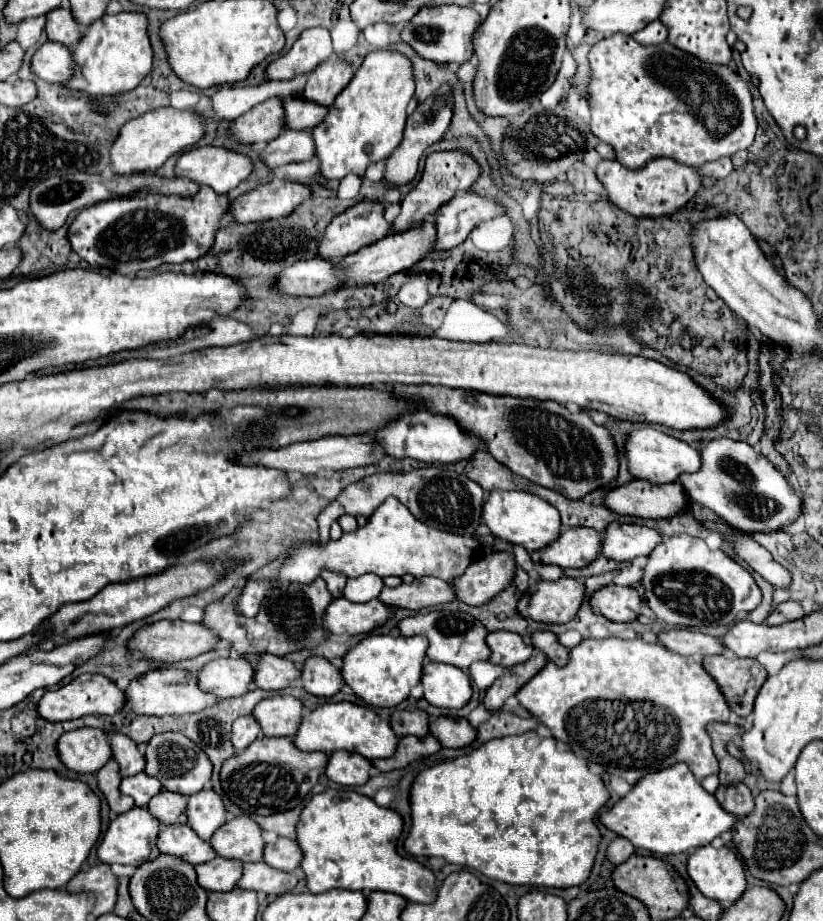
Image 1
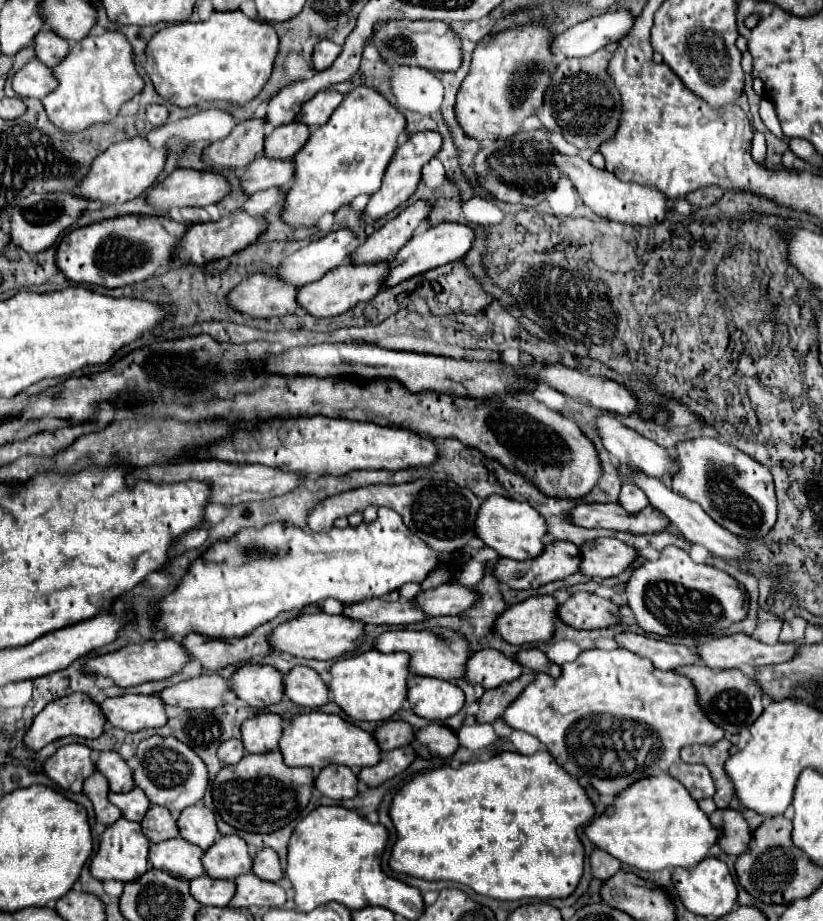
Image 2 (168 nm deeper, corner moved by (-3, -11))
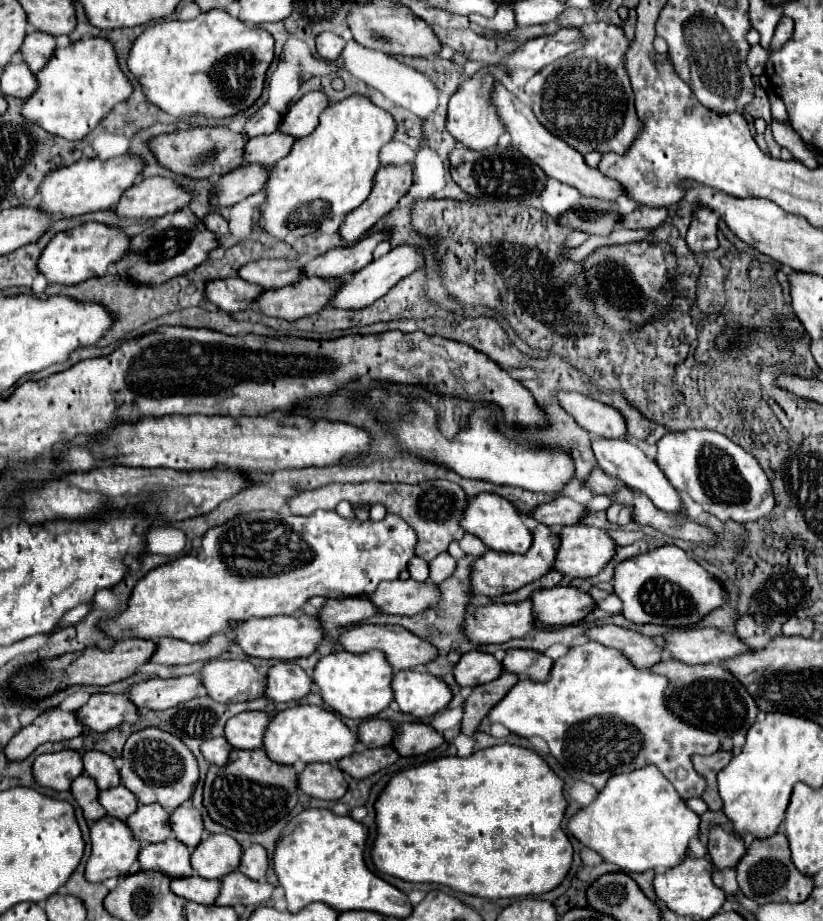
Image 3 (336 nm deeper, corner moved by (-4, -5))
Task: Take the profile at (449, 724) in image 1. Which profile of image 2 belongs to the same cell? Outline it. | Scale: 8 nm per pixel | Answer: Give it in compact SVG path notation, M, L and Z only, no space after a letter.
M429 724L415 732L413 748L421 758L449 758L457 752L457 734L443 724Z

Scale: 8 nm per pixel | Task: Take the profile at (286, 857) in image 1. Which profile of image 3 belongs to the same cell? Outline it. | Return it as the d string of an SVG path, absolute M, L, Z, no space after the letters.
M252 844L242 850L238 872L242 872L252 880L262 880L266 876L266 870L268 870L268 856L260 844Z

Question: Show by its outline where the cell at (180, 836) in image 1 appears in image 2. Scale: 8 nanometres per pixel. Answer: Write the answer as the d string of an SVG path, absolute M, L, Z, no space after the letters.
M181 836L153 844L149 850L149 862L153 868L165 870L185 880L205 874L201 858L203 858L203 850L199 850L199 846L187 842Z

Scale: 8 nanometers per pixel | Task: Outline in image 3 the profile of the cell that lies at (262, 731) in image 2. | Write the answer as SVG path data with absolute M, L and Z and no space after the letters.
M244 712L228 720L224 728L224 738L232 748L262 748L262 736L268 724L270 716L266 712Z

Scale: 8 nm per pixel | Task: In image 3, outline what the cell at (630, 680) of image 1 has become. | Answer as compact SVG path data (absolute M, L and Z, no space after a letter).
M586 642L582 646L570 648L566 656L558 658L552 666L548 682L532 682L518 680L508 696L488 712L490 722L504 724L512 734L532 738L540 736L546 740L552 756L562 764L562 768L574 778L592 784L596 790L602 790L606 780L614 774L632 772L646 764L654 764L676 788L676 792L688 800L694 796L702 796L706 788L706 780L694 770L692 756L708 756L720 750L720 740L716 734L698 730L688 726L674 714L670 714L664 702L664 690L668 680L664 676L656 676L648 670L634 668L620 652L614 648L604 648L596 642Z

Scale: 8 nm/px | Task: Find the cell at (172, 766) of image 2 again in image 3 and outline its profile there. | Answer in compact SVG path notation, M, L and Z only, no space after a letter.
M146 728L134 732L122 750L122 768L120 778L122 784L136 794L140 804L160 804L164 810L174 812L176 806L186 802L194 786L198 782L198 764L192 752L182 744L180 738L160 730L160 728Z

